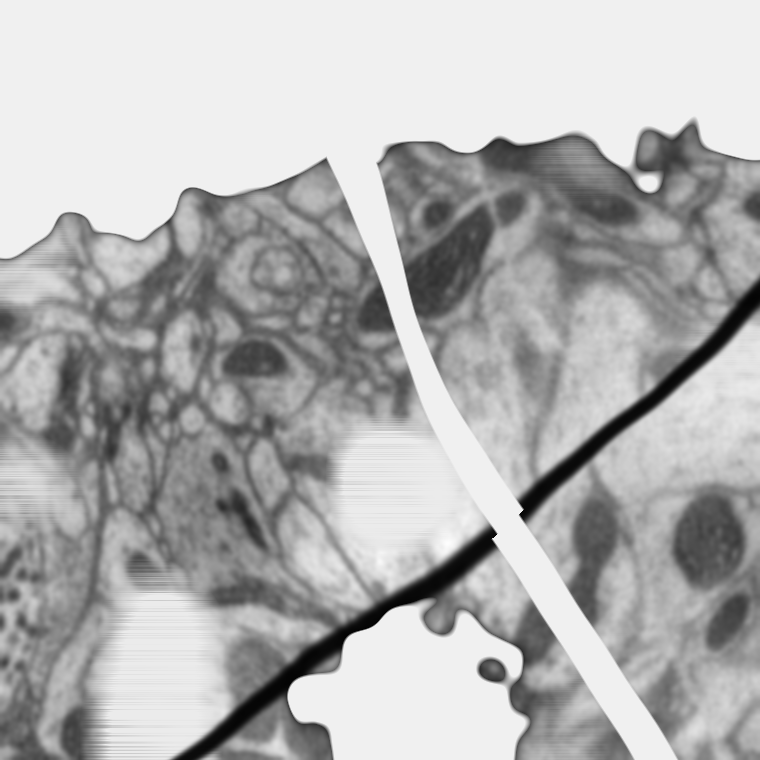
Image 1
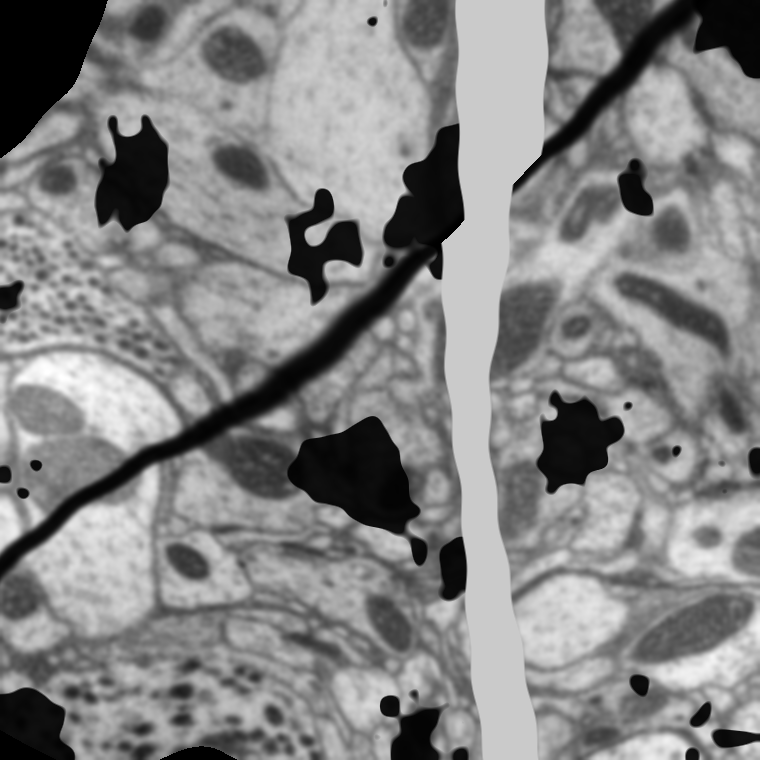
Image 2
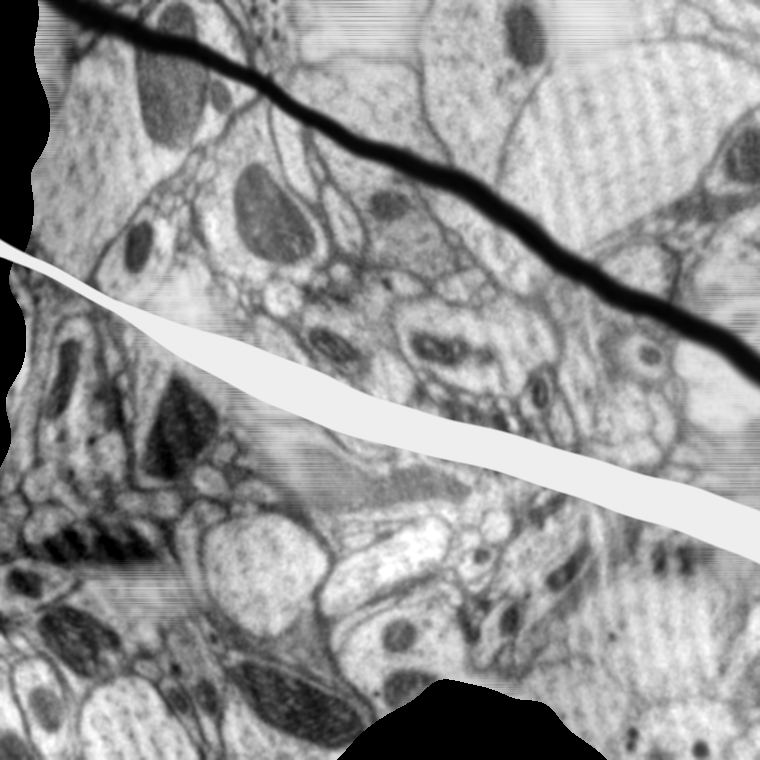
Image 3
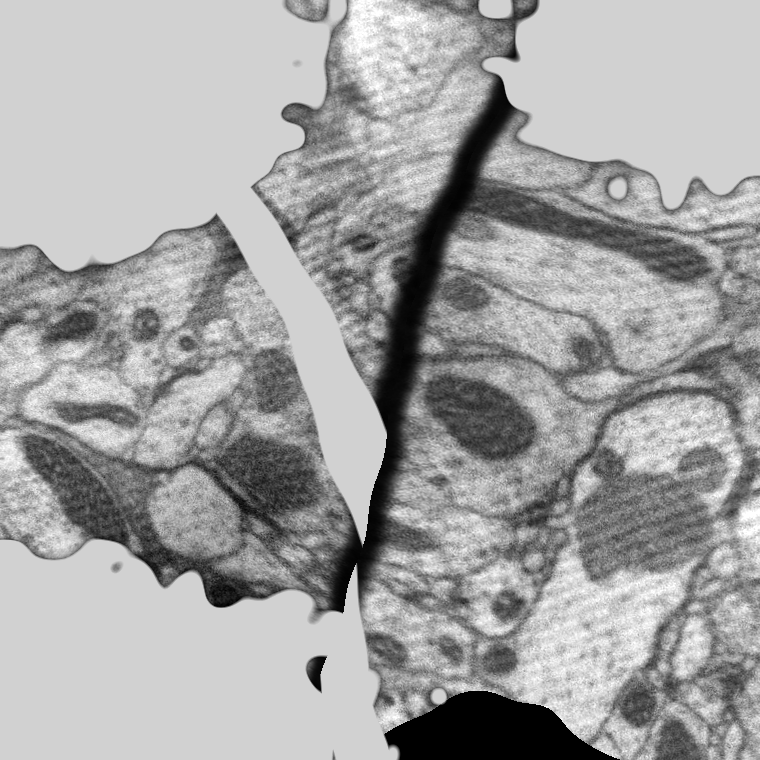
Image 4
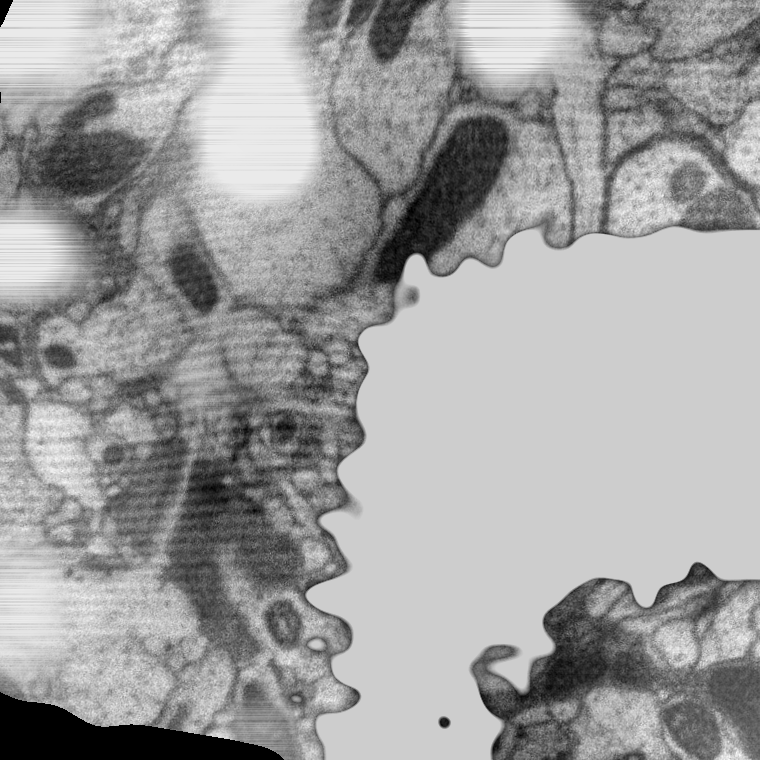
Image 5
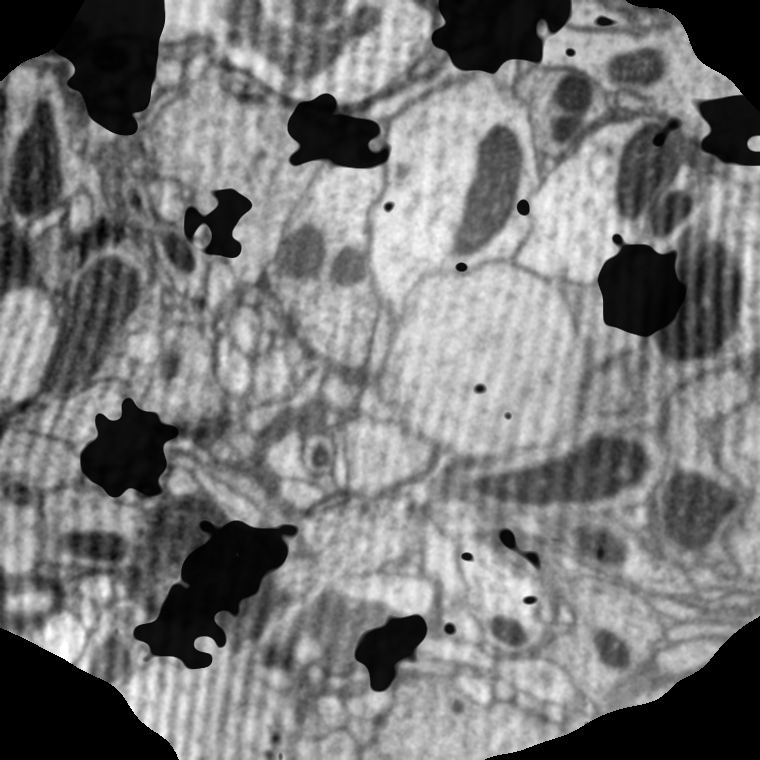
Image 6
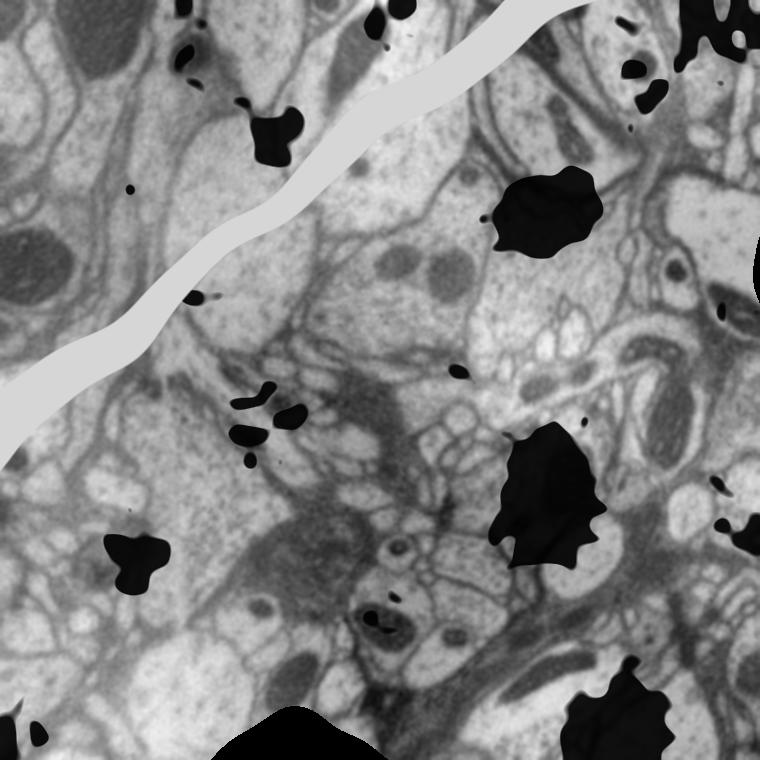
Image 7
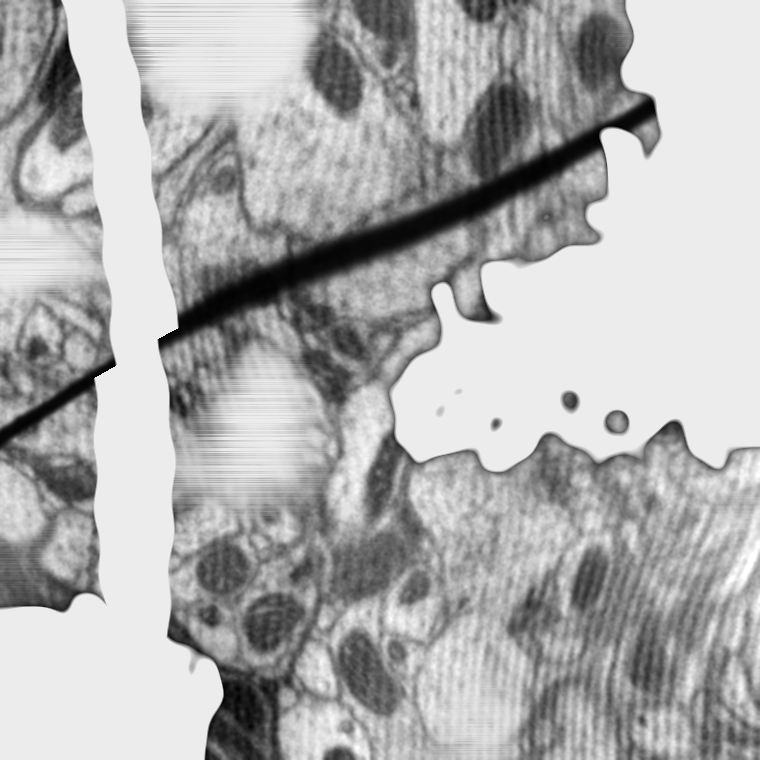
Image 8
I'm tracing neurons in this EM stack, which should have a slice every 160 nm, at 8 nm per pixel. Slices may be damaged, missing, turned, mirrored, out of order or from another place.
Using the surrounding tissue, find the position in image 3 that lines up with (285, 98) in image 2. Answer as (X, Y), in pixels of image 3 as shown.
(622, 59)

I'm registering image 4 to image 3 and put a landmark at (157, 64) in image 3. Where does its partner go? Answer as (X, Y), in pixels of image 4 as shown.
(637, 540)

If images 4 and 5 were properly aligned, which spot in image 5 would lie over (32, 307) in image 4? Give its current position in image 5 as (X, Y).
(209, 702)

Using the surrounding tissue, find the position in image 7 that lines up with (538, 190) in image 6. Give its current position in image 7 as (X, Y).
(301, 43)

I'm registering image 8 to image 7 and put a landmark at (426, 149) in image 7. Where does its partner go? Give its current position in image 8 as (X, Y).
(276, 161)

